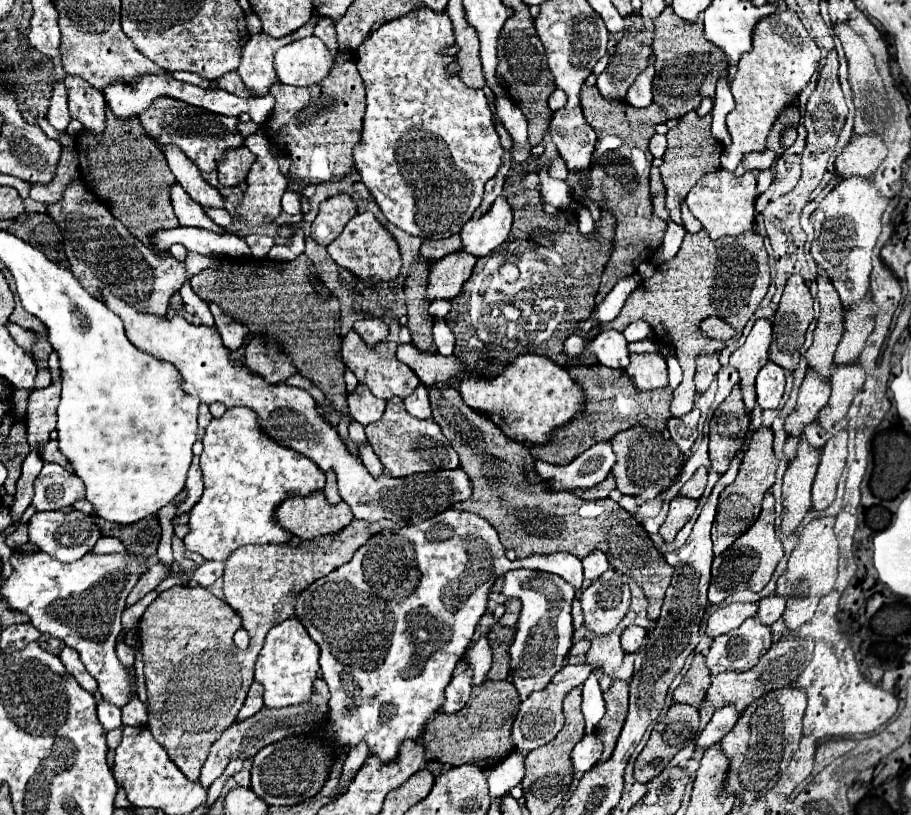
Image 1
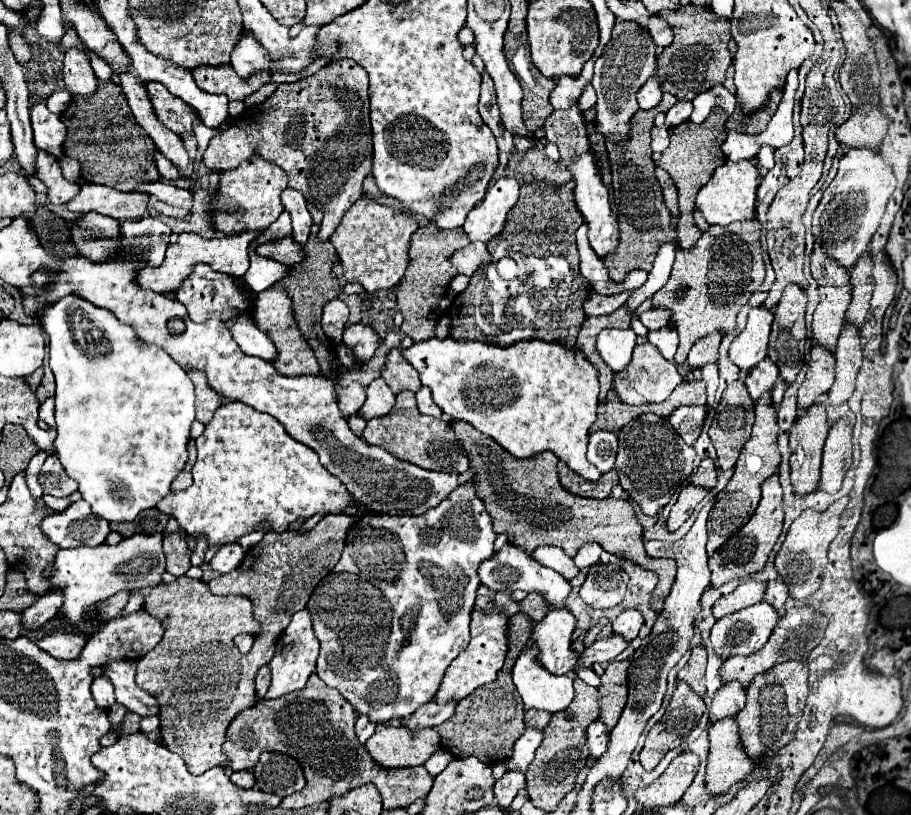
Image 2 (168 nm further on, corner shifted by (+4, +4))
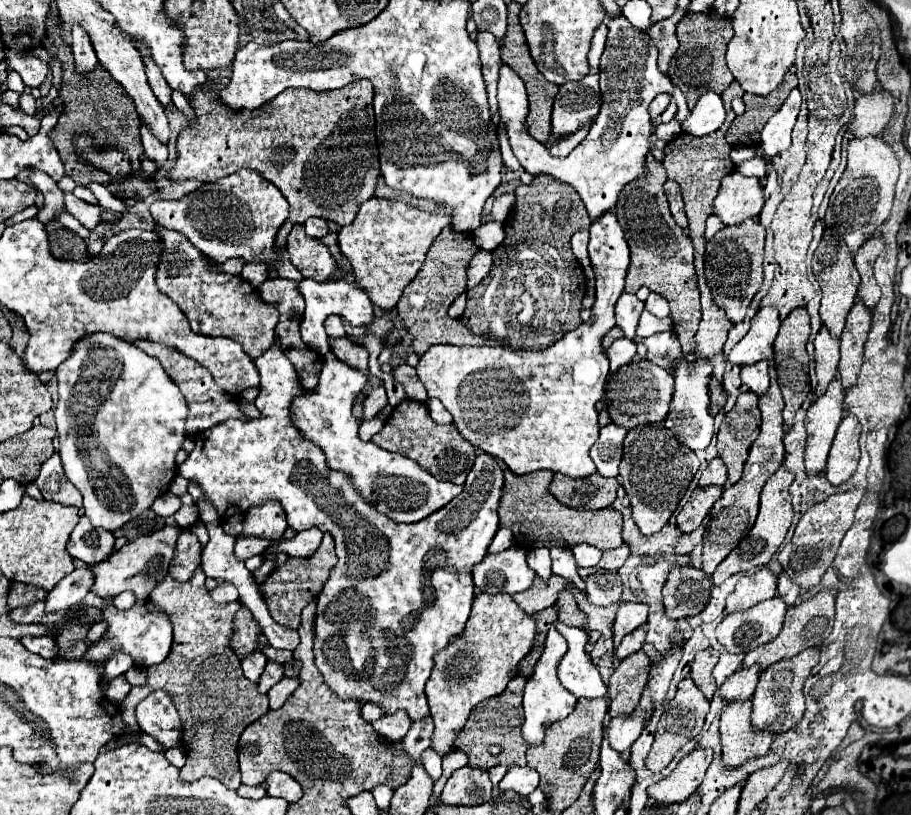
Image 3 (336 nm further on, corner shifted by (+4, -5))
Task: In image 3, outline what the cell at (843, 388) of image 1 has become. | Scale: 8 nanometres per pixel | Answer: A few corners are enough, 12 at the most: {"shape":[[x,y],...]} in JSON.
{"shape":[[864,301],[848,313],[840,337],[838,375],[856,385],[872,311]]}

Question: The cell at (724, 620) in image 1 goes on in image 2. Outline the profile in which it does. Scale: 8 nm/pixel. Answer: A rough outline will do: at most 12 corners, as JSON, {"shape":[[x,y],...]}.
{"shape":[[744,580],[712,606],[716,620],[762,602],[766,582]]}

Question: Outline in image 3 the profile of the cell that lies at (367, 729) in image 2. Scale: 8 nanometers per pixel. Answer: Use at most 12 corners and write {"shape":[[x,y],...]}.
{"shape":[[364,703],[362,717],[372,723],[382,715],[374,703]]}

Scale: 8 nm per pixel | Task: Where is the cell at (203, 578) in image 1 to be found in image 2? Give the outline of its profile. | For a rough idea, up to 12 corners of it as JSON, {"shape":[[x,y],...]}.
{"shape":[[226,544],[210,560],[220,574],[238,568],[244,558],[240,544]]}

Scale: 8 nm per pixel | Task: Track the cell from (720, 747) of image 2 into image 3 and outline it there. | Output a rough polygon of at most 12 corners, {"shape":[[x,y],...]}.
{"shape":[[750,701],[722,709],[724,767],[764,757],[772,733],[752,729]]}

